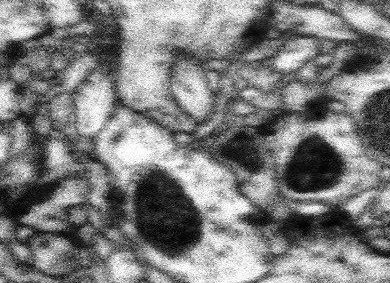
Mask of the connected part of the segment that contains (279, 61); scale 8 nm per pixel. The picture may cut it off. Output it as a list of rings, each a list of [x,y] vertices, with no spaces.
[[[297,35],[284,40],[279,51],[270,59],[273,71],[287,75],[296,72],[308,59],[328,48],[320,37]]]

